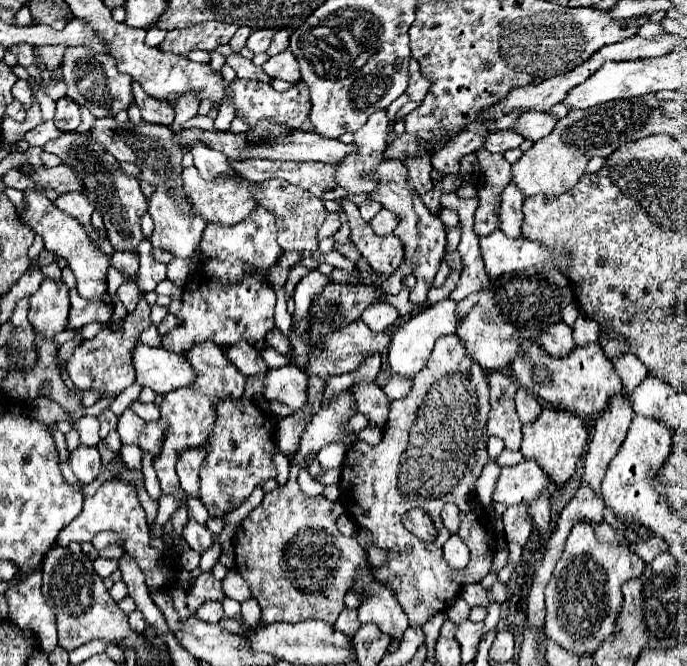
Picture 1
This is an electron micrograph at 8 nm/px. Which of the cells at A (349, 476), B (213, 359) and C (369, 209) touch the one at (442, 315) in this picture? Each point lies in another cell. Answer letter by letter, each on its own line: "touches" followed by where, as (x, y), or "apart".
A: touches (431, 352)
B: apart
C: apart

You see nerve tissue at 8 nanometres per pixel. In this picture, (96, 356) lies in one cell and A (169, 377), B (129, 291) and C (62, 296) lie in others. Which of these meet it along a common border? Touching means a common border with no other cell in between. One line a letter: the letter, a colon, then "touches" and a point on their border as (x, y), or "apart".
A: touches (132, 361)
B: touches (136, 305)
C: apart

